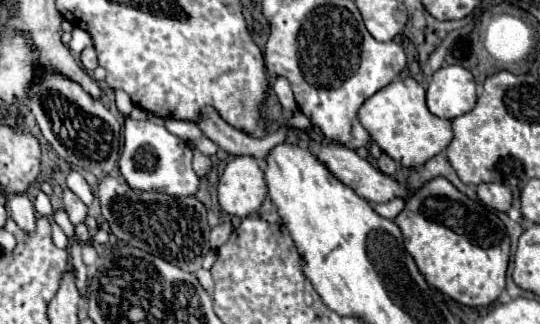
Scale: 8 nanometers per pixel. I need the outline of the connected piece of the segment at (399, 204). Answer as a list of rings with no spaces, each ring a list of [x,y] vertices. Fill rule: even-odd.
[[[394,198],[394,200],[390,200],[390,202],[376,204],[376,206],[374,206],[374,210],[376,210],[380,216],[390,218],[390,220],[394,220],[394,218],[402,212],[402,208],[404,208],[404,198]]]

